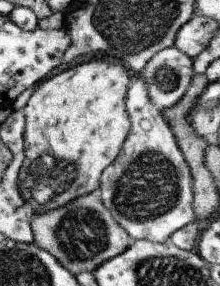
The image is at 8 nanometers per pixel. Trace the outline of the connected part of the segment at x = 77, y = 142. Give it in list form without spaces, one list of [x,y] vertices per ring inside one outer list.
[[[93,59],[68,67],[49,79],[44,78],[34,87],[22,109],[25,113],[25,158],[18,176],[20,193],[30,211],[47,212],[99,188],[102,171],[116,159],[131,128],[125,106],[130,82],[130,73],[122,65]]]

